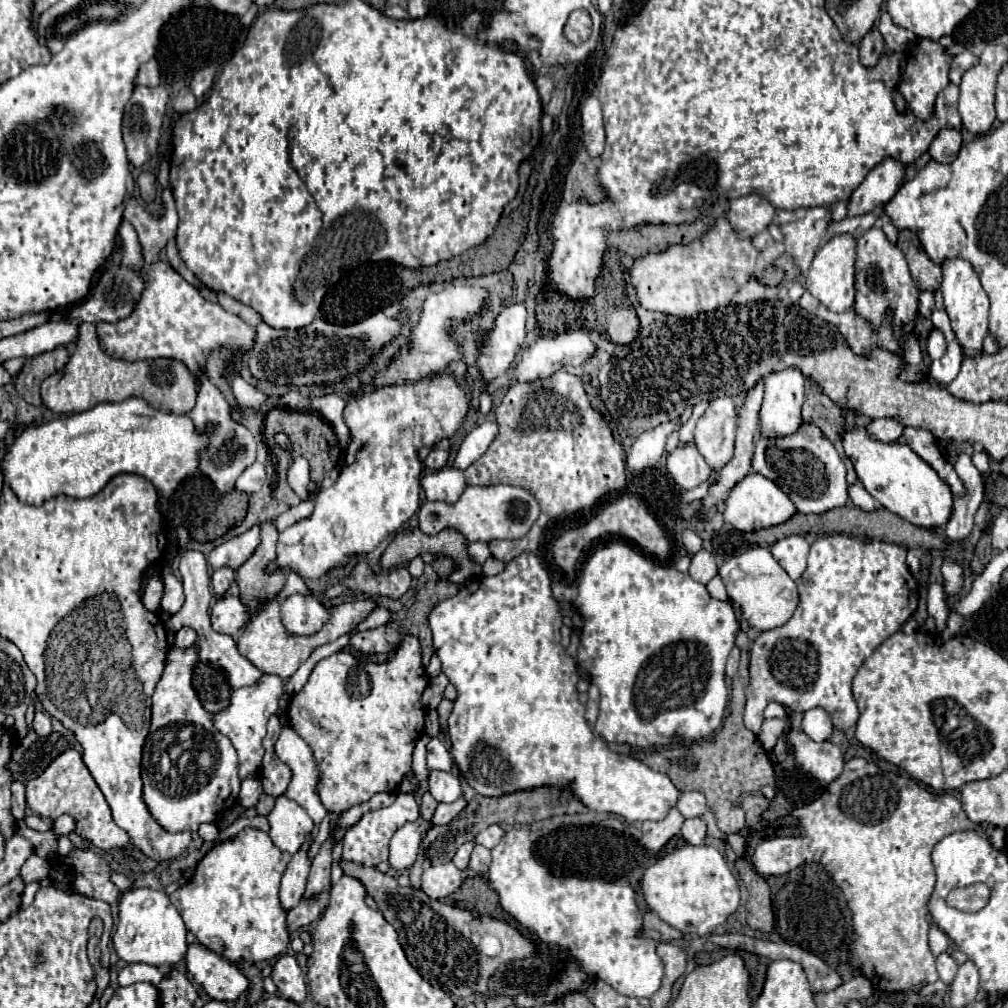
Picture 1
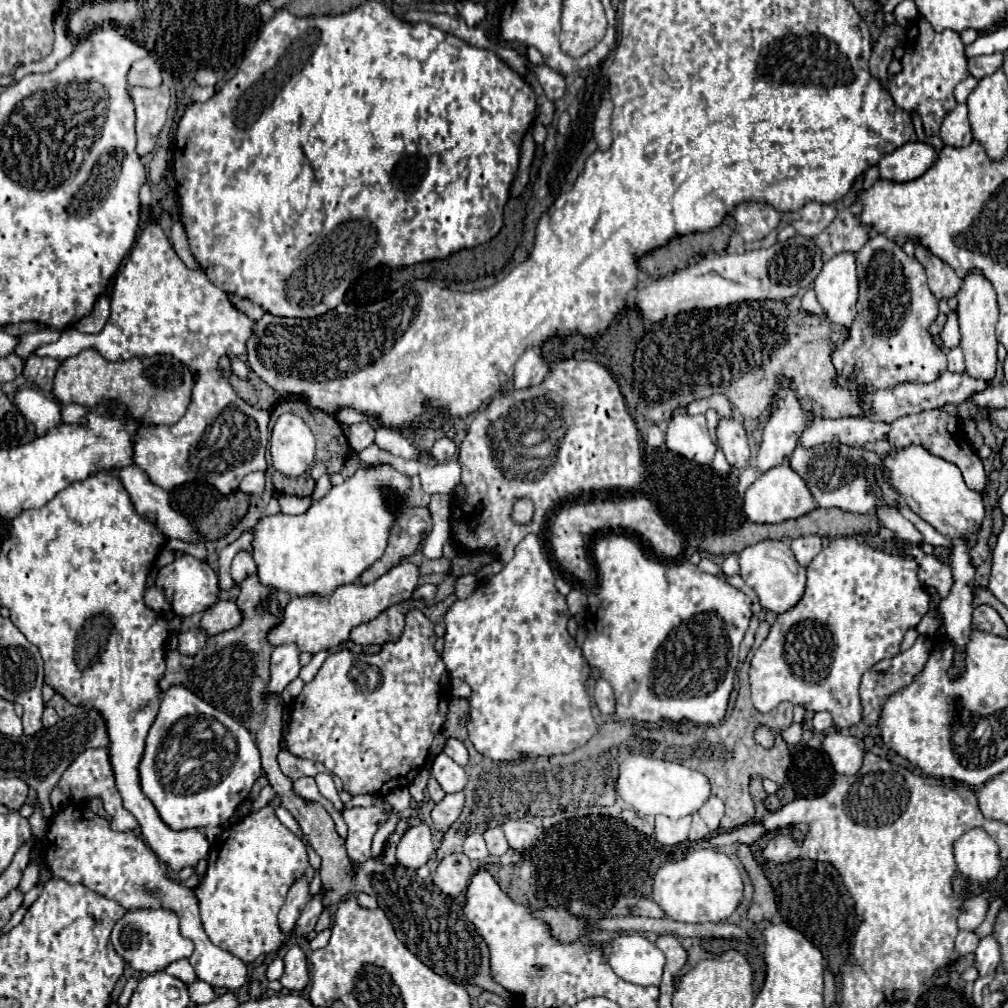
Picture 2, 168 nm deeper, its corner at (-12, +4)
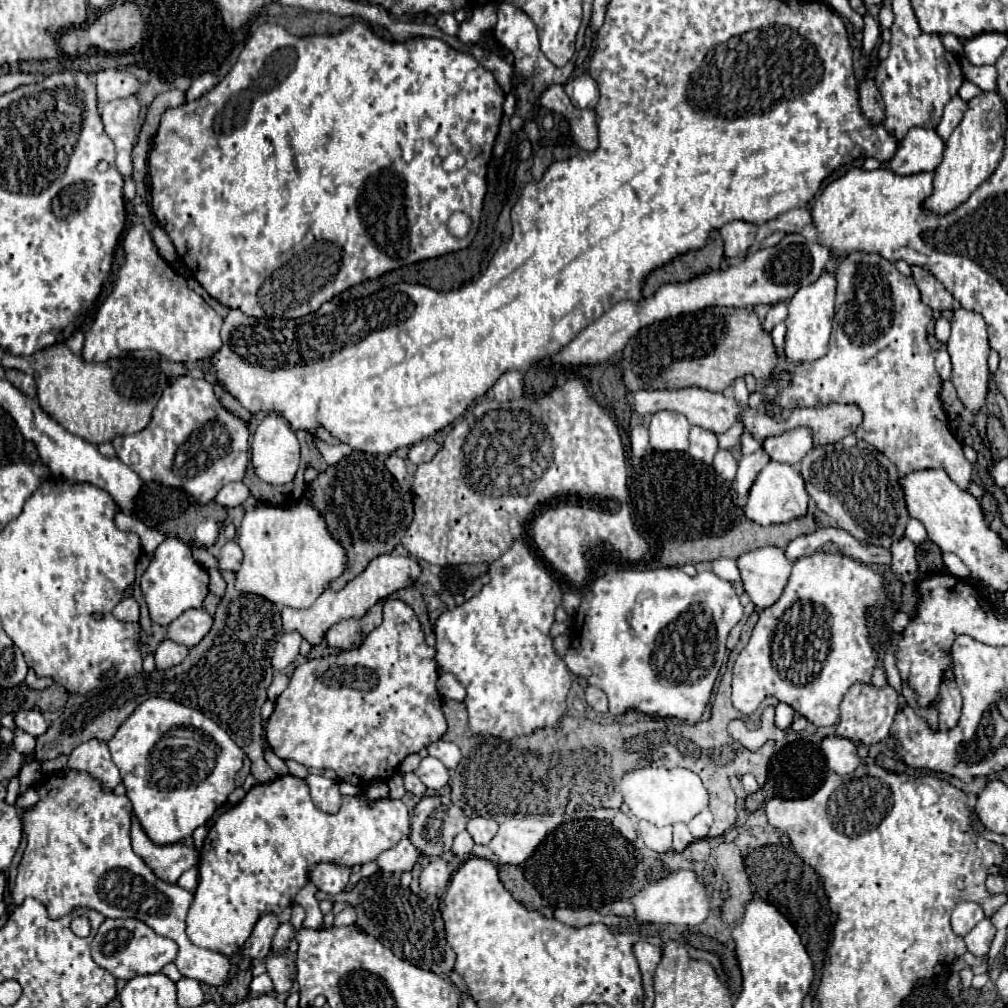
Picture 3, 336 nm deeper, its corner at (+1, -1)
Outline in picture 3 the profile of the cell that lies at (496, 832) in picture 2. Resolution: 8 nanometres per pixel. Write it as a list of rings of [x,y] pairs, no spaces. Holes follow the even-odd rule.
[[[475,816],[467,824],[467,832],[473,836],[475,844],[487,844],[495,836],[495,832],[497,832],[497,822],[491,820],[491,818]]]

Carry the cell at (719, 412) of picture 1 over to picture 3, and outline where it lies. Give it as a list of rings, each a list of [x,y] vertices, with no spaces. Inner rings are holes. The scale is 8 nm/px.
[[[719,450],[719,452],[715,454],[713,468],[715,468],[715,472],[717,472],[723,480],[733,482],[733,480],[735,480],[735,472],[737,472],[737,460],[733,458],[733,454],[731,454],[729,450]]]

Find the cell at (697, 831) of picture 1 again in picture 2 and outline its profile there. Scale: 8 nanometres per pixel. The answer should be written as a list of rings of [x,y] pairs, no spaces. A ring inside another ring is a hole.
[[[694,813],[694,815],[692,815],[692,827],[690,827],[688,839],[690,839],[690,841],[700,841],[700,839],[706,839],[708,835],[710,835],[710,829],[708,829],[706,823]]]

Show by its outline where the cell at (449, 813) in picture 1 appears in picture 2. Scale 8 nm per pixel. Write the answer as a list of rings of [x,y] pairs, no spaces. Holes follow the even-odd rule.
[[[452,793],[452,795],[446,795],[434,809],[432,809],[432,821],[436,825],[438,831],[446,831],[456,819],[458,815],[462,813],[462,807],[464,807],[464,793]]]

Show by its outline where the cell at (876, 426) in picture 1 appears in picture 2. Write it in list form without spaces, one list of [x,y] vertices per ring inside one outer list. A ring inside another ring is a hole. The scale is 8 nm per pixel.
[[[816,417],[800,437],[800,445],[828,445],[828,443],[844,443],[844,445],[864,445],[874,443],[878,439],[886,439],[890,423],[870,421],[868,417],[848,417],[848,419],[822,419]]]

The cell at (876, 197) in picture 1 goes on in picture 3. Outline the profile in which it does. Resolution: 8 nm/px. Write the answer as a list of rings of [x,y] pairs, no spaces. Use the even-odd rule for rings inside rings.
[[[911,128],[899,144],[893,160],[885,162],[895,174],[917,174],[931,172],[943,158],[943,140],[933,128]]]

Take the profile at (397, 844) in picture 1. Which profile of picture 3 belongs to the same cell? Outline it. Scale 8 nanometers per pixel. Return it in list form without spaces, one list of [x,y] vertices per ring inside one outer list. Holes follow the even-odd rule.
[[[403,838],[395,848],[381,852],[375,862],[379,864],[379,868],[383,872],[391,872],[391,874],[399,872],[401,874],[401,872],[407,872],[413,868],[417,856],[419,856],[419,850],[409,842],[409,838]]]

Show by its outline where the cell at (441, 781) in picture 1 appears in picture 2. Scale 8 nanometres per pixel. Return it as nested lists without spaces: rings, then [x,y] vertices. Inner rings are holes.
[[[440,753],[434,761],[434,767],[432,767],[432,775],[436,777],[436,781],[440,783],[440,787],[446,791],[446,793],[456,793],[456,791],[462,791],[466,787],[466,781],[468,781],[468,775],[464,771],[464,767],[460,767],[458,763],[454,763],[448,755]]]

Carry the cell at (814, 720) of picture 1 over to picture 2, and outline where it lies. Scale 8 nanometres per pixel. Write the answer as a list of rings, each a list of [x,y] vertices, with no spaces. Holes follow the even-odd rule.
[[[820,711],[814,715],[814,729],[816,731],[828,731],[832,727],[832,715],[828,711]]]

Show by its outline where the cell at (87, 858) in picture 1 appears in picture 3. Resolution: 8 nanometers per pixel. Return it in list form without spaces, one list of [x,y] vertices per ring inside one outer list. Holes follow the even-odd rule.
[[[65,768],[61,774],[43,774],[43,776],[33,784],[33,788],[35,788],[37,794],[39,794],[39,802],[33,804],[33,806],[29,806],[29,808],[25,808],[23,814],[21,814],[23,830],[25,830],[25,834],[27,834],[27,848],[25,848],[25,854],[23,854],[21,864],[19,864],[19,868],[17,868],[17,880],[15,880],[15,888],[13,888],[13,902],[15,902],[15,904],[21,904],[27,896],[31,896],[31,898],[39,900],[39,902],[47,908],[49,918],[55,918],[55,920],[67,916],[67,914],[69,914],[71,910],[75,910],[75,908],[91,908],[91,910],[97,910],[99,914],[103,914],[105,918],[139,918],[141,922],[145,922],[147,926],[151,926],[157,934],[161,934],[161,936],[171,938],[173,942],[177,942],[179,952],[177,952],[175,964],[177,964],[177,968],[179,968],[179,972],[181,972],[183,976],[195,978],[195,980],[205,982],[205,984],[211,984],[211,986],[221,986],[221,984],[227,980],[229,960],[227,960],[223,954],[219,954],[219,952],[213,952],[213,950],[207,950],[207,948],[197,948],[197,946],[187,938],[187,934],[185,934],[185,918],[187,918],[187,912],[189,912],[189,908],[191,908],[193,894],[187,892],[187,890],[183,890],[183,888],[179,888],[177,884],[167,884],[167,882],[159,880],[159,878],[145,866],[145,862],[133,852],[133,848],[131,848],[131,816],[133,816],[133,810],[131,810],[129,798],[127,798],[127,796],[117,796],[115,792],[103,792],[101,782],[99,782],[95,776],[87,774],[85,770],[71,770],[71,768],[69,768],[69,770]]]

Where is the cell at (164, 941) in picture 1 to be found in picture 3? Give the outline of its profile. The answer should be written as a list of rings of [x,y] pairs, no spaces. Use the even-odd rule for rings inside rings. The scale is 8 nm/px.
[[[127,918],[127,920],[105,920],[91,942],[93,960],[119,980],[131,980],[143,974],[157,974],[161,968],[175,960],[177,944],[169,938],[155,934],[145,922]]]

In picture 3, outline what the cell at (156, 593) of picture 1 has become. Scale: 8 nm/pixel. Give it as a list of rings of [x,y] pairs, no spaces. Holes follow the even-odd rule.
[[[123,598],[115,610],[113,610],[113,616],[121,622],[139,622],[139,604],[135,602],[135,598]]]

